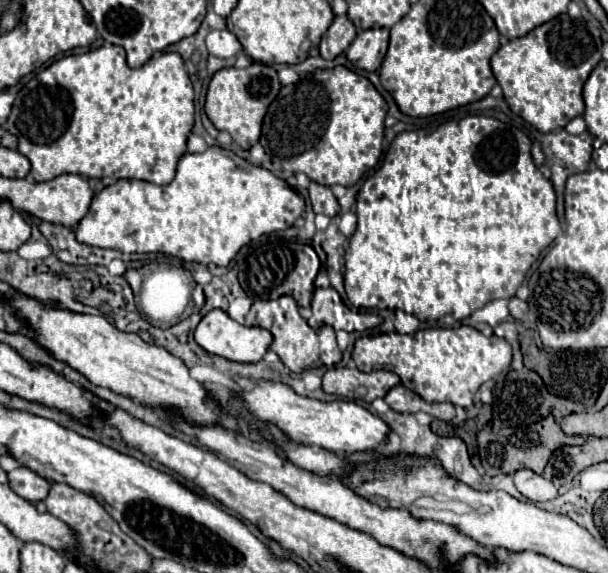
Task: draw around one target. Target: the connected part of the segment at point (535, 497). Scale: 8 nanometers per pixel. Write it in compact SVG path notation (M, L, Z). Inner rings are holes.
M518 470L514 474L514 484L518 492L532 502L548 502L558 496L558 488L532 470Z

